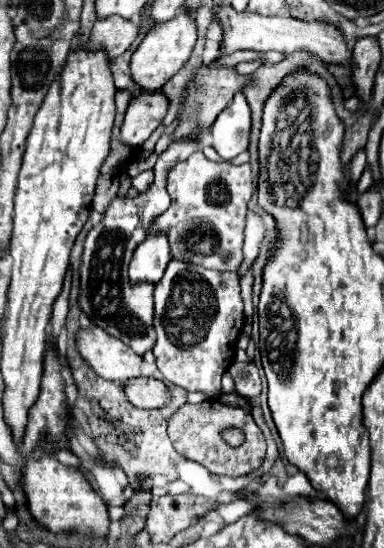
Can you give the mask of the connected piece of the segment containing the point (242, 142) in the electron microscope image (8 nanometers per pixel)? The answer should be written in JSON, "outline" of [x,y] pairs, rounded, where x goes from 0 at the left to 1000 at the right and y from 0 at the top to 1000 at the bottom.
{"outline":[[[628,168],[612,172],[607,186],[565,212],[549,248],[555,270],[581,292],[602,292],[643,274],[654,248],[654,197]]]}

